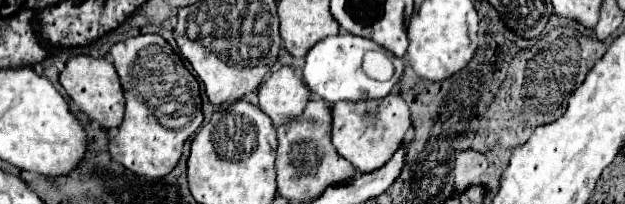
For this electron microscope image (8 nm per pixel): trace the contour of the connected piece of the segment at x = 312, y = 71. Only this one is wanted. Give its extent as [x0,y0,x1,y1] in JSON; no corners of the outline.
[302,32,398,104]

